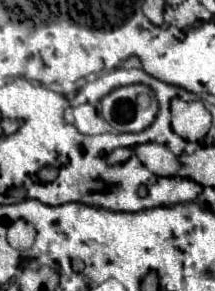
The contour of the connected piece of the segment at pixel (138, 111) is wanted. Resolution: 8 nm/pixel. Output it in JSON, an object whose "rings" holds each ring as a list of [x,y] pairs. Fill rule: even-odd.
{"rings":[[[144,84],[116,88],[100,104],[106,122],[118,132],[142,132],[154,122],[158,112],[158,100]]]}

